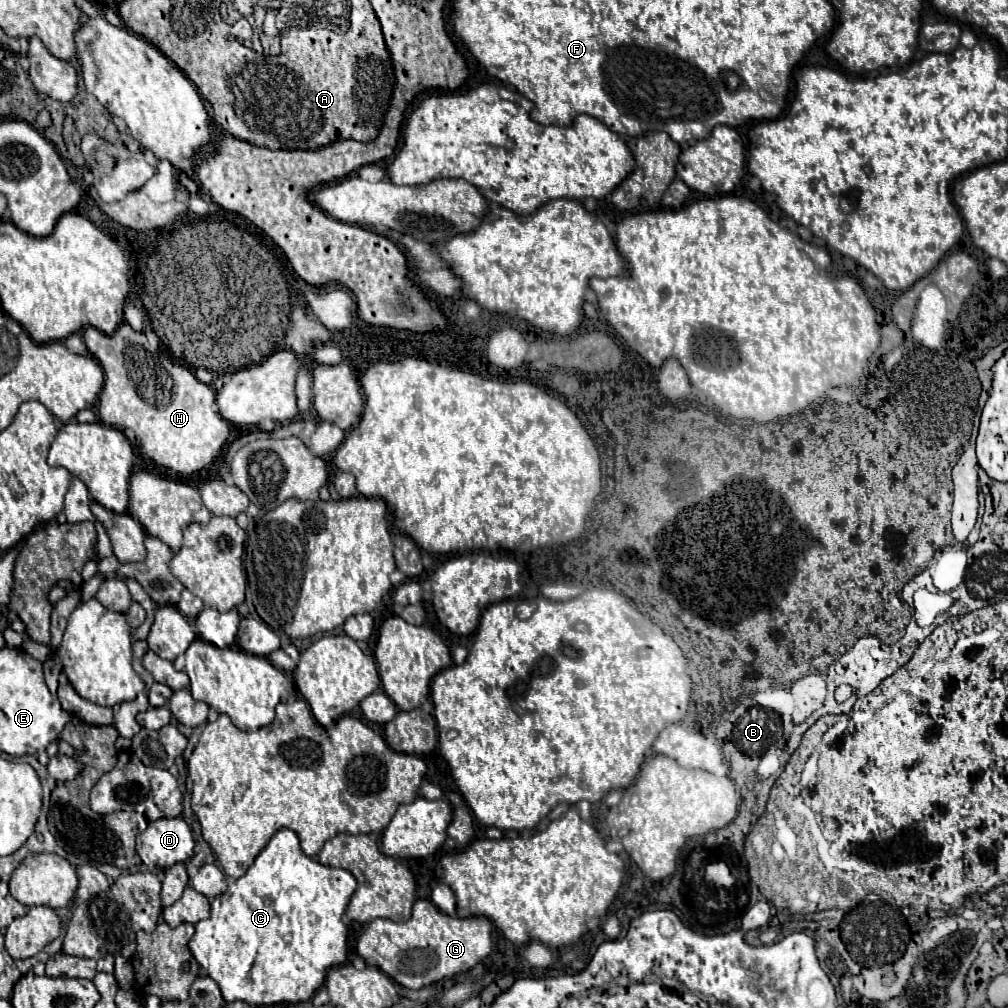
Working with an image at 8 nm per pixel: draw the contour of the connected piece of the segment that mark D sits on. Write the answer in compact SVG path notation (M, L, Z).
M182 817L150 821L136 839L136 851L144 865L172 867L194 855L194 837Z

